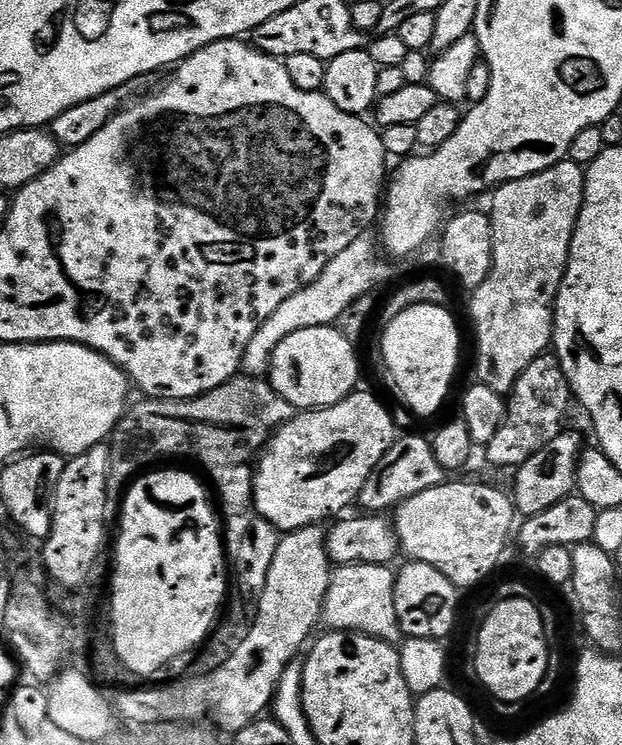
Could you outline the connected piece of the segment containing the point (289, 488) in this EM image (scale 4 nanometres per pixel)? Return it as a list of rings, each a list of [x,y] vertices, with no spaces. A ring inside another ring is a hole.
[[[357,390],[329,408],[293,415],[259,457],[253,488],[255,515],[266,518],[282,534],[339,517],[343,508],[354,504],[366,478],[397,439],[387,406],[372,392]]]

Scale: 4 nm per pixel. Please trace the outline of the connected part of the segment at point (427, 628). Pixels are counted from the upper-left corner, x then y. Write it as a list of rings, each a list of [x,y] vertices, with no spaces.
[[[417,560],[405,565],[404,569],[396,572],[394,586],[394,610],[398,610],[401,633],[408,638],[447,641],[447,636],[456,624],[456,611],[460,608],[461,593],[456,585],[450,582],[450,578],[442,574],[442,570]]]

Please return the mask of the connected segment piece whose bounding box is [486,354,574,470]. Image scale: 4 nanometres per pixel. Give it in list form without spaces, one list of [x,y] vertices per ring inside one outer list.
[[[545,354],[531,362],[518,378],[506,403],[508,412],[498,434],[494,434],[486,445],[486,452],[494,467],[515,470],[538,454],[546,442],[554,442],[554,438],[565,431],[564,419],[568,416],[568,407],[573,407],[574,397],[559,358],[554,354]]]

